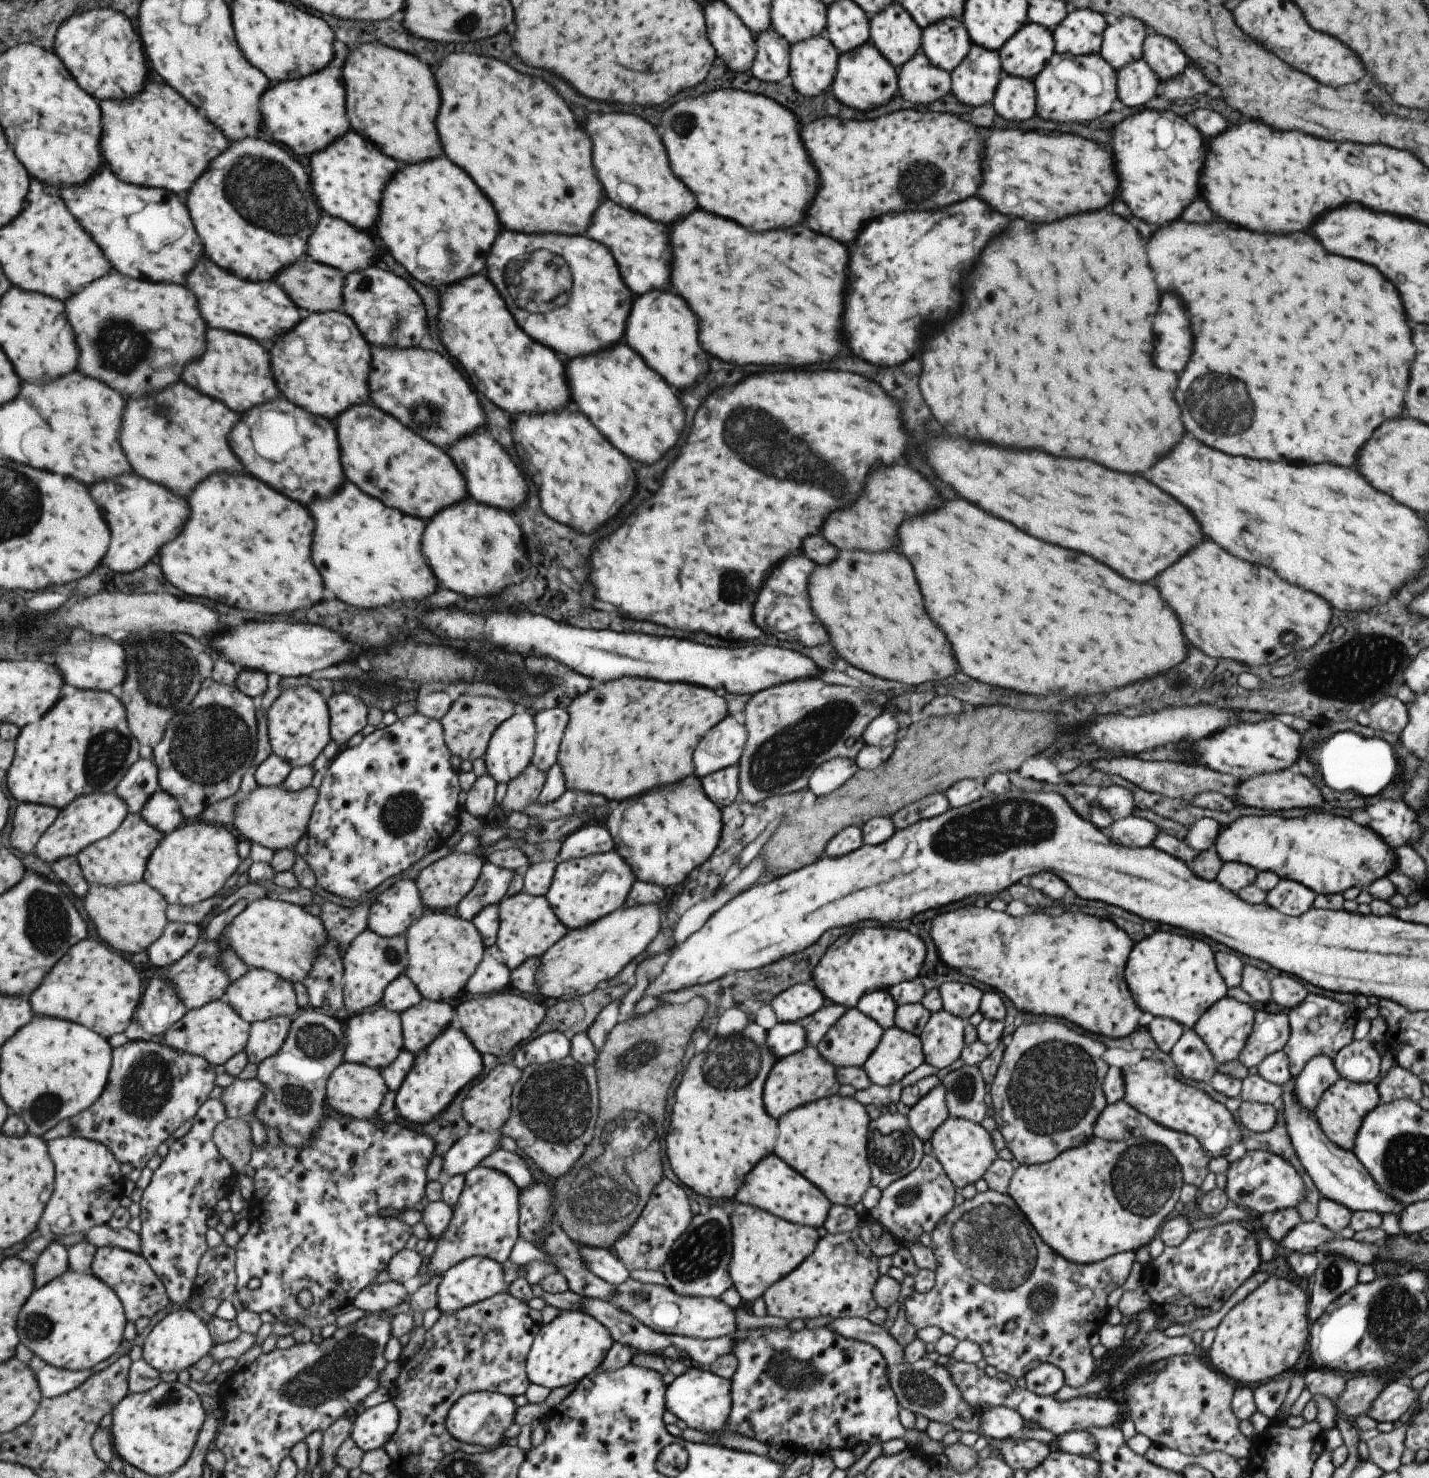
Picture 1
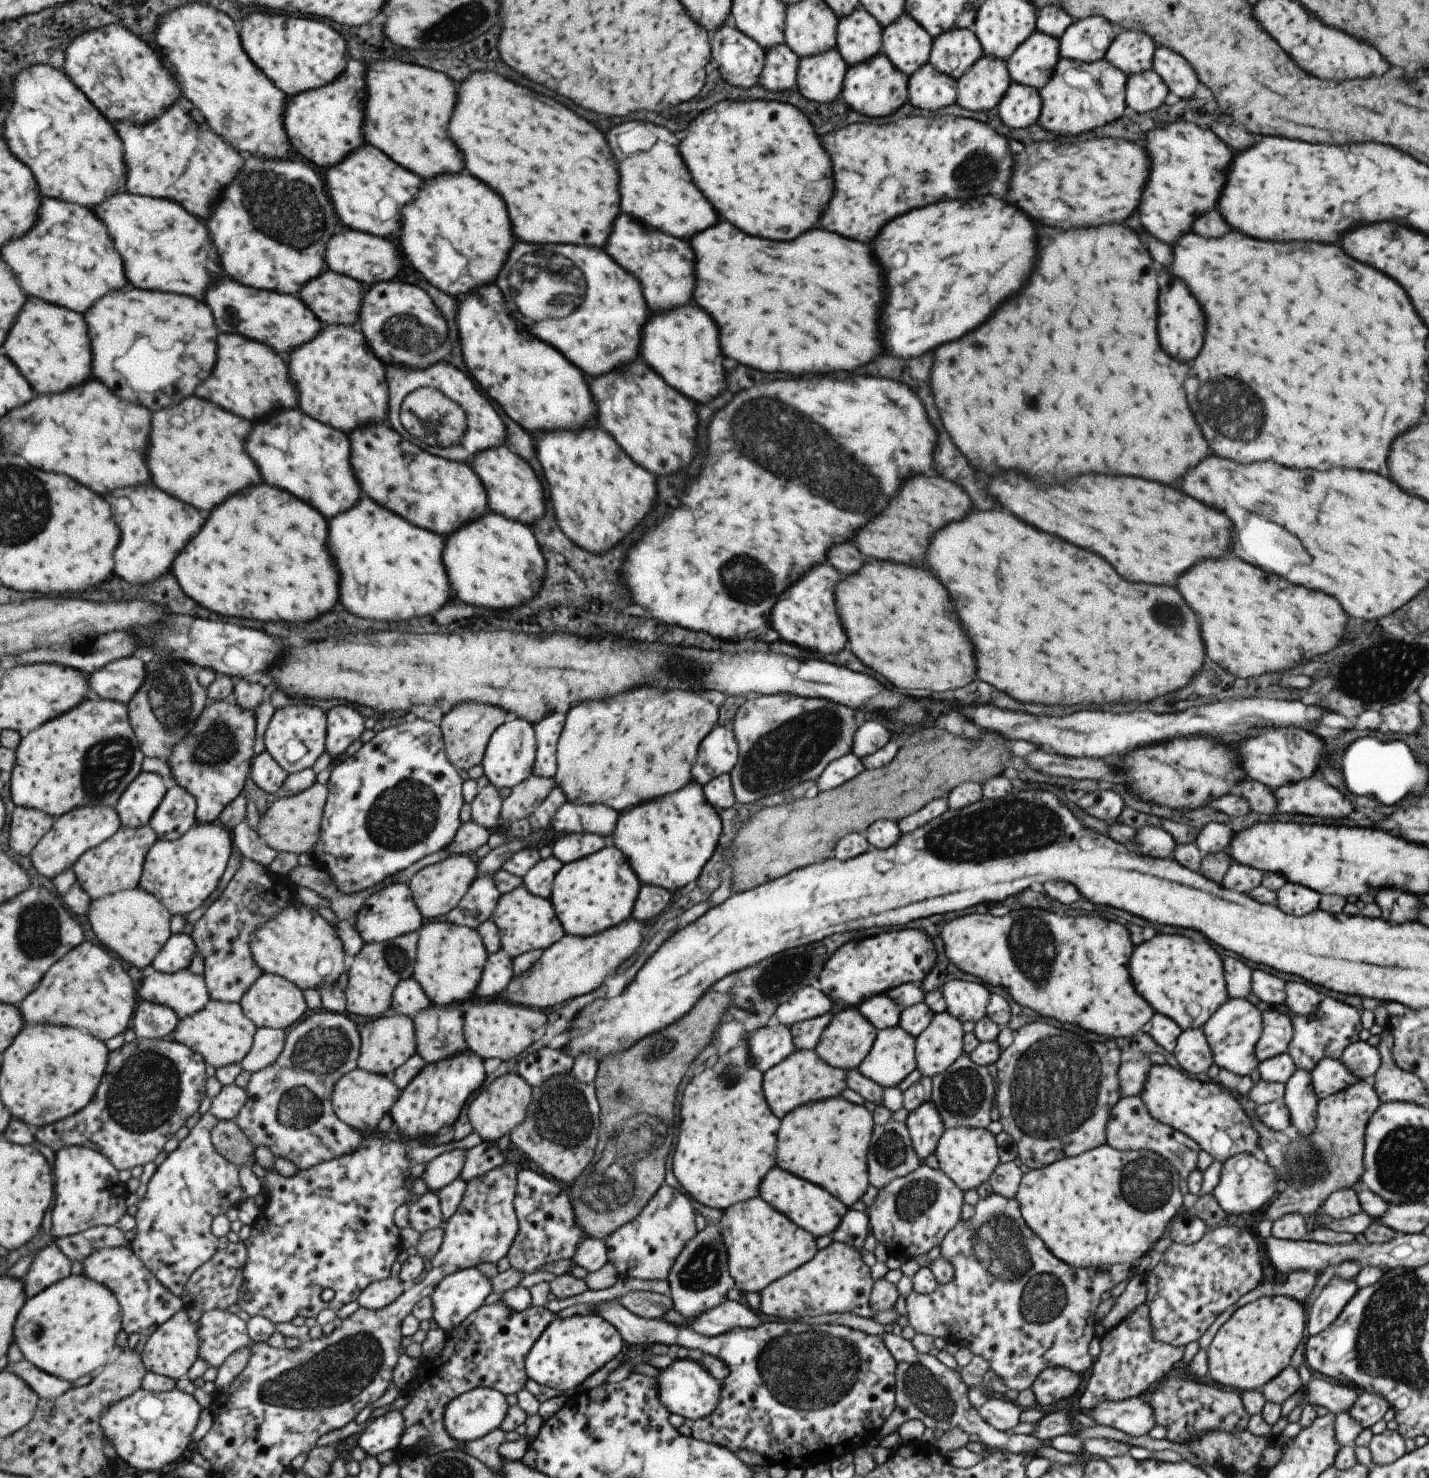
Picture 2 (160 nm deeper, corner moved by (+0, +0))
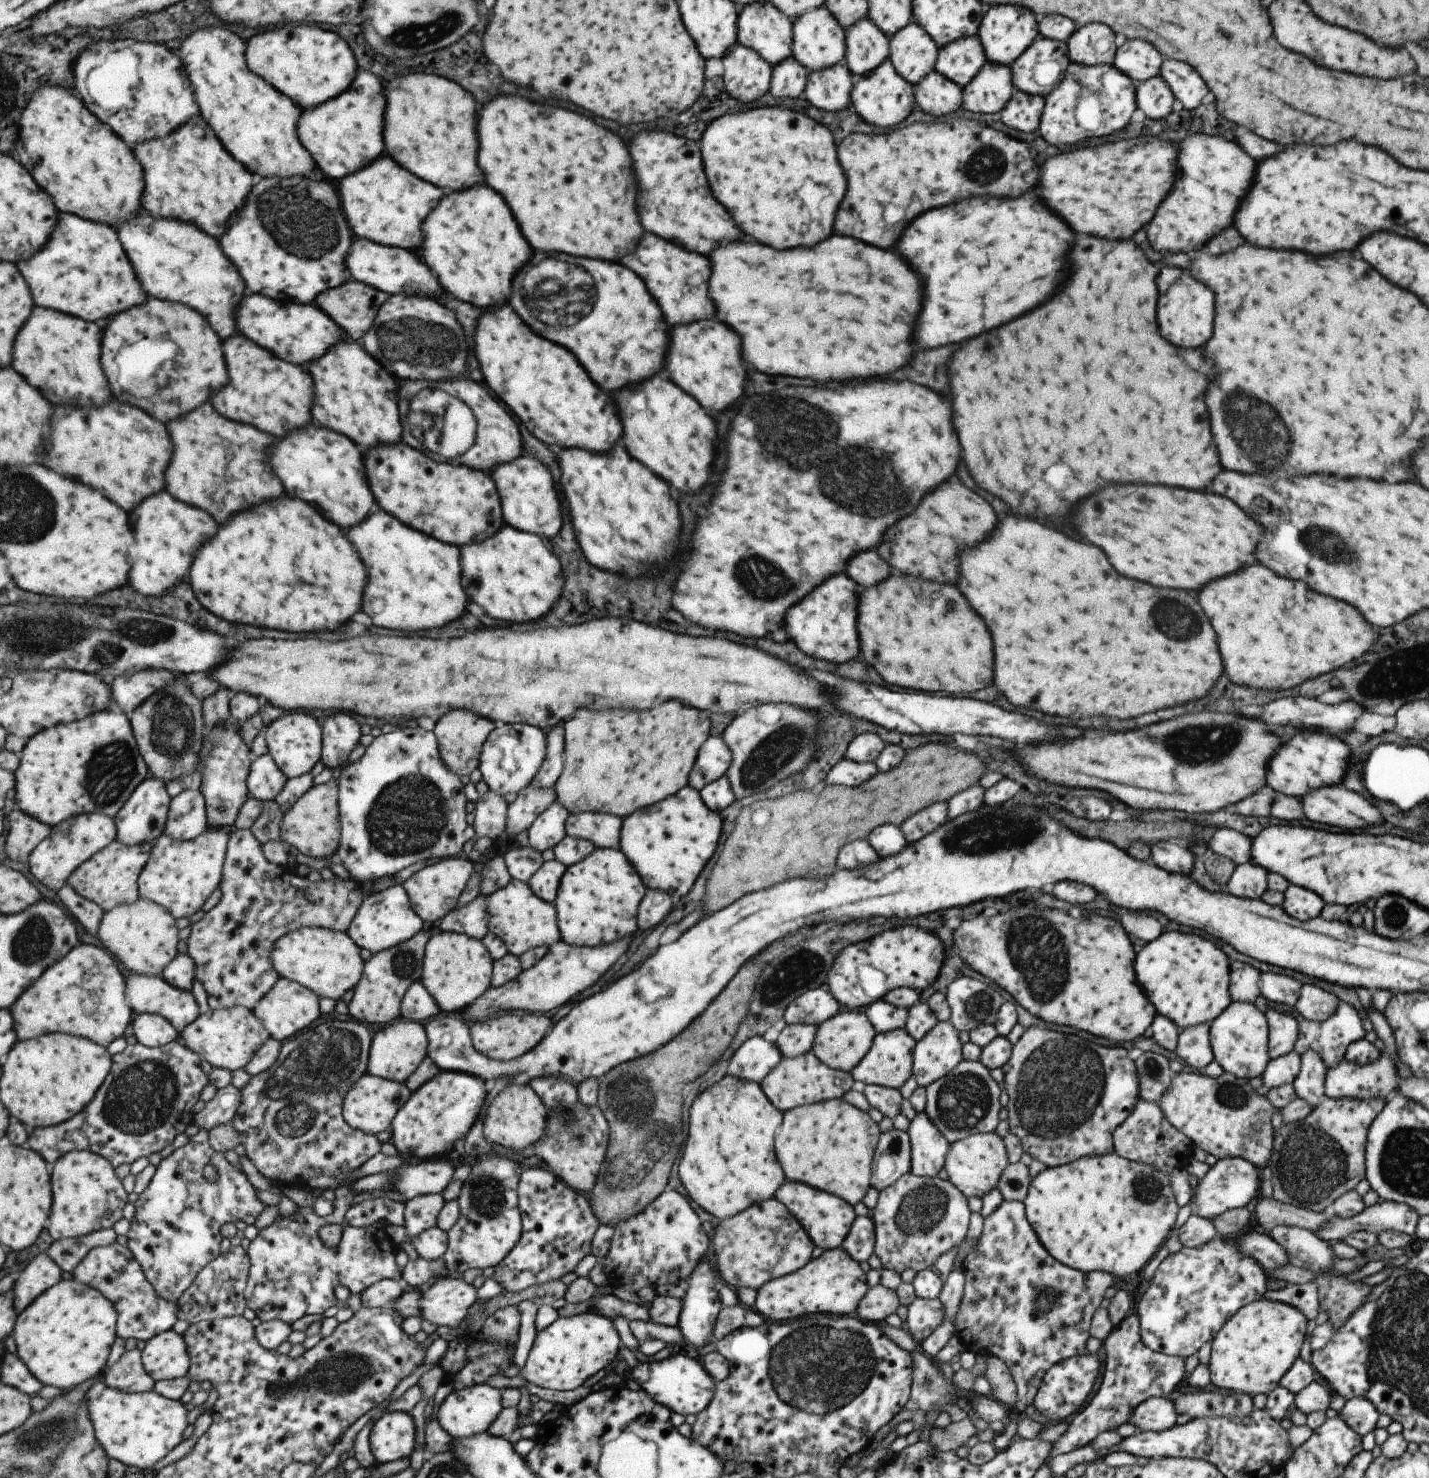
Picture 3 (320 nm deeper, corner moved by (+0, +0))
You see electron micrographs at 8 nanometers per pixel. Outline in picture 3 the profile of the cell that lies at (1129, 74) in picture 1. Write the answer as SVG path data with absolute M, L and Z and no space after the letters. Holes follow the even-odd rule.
M1161 77L1147 79L1135 86L1136 108L1141 109L1147 118L1161 120L1171 112L1171 104L1175 98Z

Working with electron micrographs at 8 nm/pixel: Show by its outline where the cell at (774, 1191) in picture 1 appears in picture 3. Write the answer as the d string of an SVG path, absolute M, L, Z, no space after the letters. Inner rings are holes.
M784 1179L781 1186L776 1190L774 1198L781 1202L797 1219L814 1246L818 1246L824 1251L841 1248L843 1239L856 1217L853 1213L853 1207L848 1202L842 1201L838 1196L787 1179Z

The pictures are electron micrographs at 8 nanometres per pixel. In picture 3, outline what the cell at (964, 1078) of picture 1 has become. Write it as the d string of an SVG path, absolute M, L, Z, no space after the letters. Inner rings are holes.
M961 1059L944 1077L925 1087L924 1112L948 1143L967 1138L969 1135L993 1133L999 1118L999 1091L997 1084L983 1064Z

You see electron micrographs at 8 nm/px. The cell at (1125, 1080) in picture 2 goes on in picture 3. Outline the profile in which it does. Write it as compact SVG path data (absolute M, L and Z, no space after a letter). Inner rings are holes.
M1144 1052L1134 1060L1141 1100L1157 1103L1170 1087L1176 1074L1169 1069L1167 1061L1165 1056L1152 1052Z

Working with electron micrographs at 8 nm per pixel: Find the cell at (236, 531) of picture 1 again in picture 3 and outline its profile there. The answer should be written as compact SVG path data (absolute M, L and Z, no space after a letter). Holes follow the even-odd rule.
M281 498L281 502L269 502L269 506L233 516L233 522L223 524L221 534L201 550L201 558L197 558L189 576L197 598L213 614L231 622L291 632L337 630L361 610L367 586L367 568L353 542L335 522L329 522L299 498Z

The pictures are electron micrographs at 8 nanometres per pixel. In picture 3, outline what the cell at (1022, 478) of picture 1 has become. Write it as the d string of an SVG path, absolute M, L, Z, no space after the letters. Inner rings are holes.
M1107 486L1101 496L1093 494L1077 506L1073 522L1087 542L1105 552L1111 566L1121 576L1175 590L1199 590L1209 580L1257 564L1255 546L1263 538L1263 528L1239 506L1233 506L1231 500L1209 492L1189 492L1181 488L1173 488L1171 496L1171 488L1165 486Z

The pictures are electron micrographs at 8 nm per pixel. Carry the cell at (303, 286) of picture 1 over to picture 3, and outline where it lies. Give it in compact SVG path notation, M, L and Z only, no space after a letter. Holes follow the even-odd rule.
M348 279L344 285L324 293L316 304L347 332L349 338L361 342L389 297L390 294L374 286Z

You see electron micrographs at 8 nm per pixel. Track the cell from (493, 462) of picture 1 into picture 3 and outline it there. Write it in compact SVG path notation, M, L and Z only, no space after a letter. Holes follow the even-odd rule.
M524 452L515 461L497 465L488 474L499 490L501 512L506 525L533 533L544 541L555 537L561 528L561 508L557 492L553 488L551 474L541 466L541 462L531 460Z

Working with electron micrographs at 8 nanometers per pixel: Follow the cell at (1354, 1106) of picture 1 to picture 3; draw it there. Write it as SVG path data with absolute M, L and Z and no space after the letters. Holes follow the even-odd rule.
M1323 1094L1320 1102L1298 1121L1281 1123L1272 1133L1270 1159L1272 1197L1279 1202L1321 1213L1342 1194L1353 1190L1364 1177L1364 1146L1366 1132L1373 1119L1381 1112L1385 1099L1332 1099Z

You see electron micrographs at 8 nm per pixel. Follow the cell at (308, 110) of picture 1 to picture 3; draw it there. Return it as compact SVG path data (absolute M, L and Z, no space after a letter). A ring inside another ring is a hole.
M363 72L357 76L357 86L345 94L345 98L337 98L337 102L327 102L317 110L307 110L301 118L301 142L305 148L317 158L319 168L329 178L345 178L355 174L357 170L373 164L385 152L385 88L383 82L371 74Z

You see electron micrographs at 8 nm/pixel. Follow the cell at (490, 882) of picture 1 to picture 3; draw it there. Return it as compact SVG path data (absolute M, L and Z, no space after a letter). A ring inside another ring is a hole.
M480 894L469 904L454 908L440 923L440 930L445 932L463 933L469 938L481 940L487 934L488 916L484 898Z

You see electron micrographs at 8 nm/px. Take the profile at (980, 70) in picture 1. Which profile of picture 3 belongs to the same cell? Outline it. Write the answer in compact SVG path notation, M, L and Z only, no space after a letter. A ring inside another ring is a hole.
M986 62L962 88L960 108L981 114L1000 112L1013 89L1010 68Z

